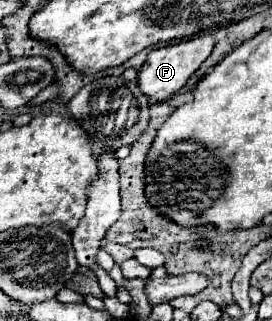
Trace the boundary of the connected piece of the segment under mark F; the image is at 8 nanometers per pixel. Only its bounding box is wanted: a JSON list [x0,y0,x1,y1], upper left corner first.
[137,35,215,103]

